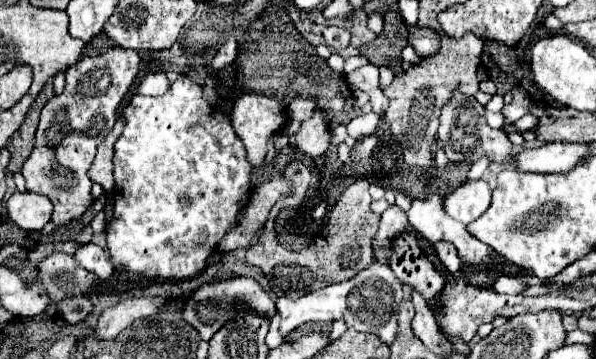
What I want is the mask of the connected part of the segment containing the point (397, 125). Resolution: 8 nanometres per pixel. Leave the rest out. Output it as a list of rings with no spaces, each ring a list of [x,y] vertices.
[[[439,30],[439,34],[441,34],[439,54],[431,58],[423,58],[419,66],[411,66],[383,90],[385,96],[389,98],[385,120],[389,124],[391,134],[401,136],[403,140],[405,162],[409,166],[419,166],[425,170],[429,170],[429,164],[433,164],[431,142],[439,128],[441,108],[453,98],[455,90],[471,96],[479,90],[479,80],[475,72],[483,50],[483,40],[471,32],[465,32],[459,40],[449,38],[443,30]]]

